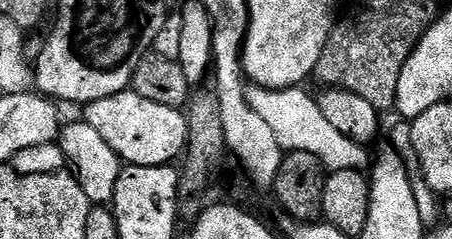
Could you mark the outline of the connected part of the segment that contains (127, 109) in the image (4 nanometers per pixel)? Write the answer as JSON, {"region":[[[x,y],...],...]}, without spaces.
{"region":[[[134,90],[95,100],[82,108],[81,115],[91,127],[100,132],[101,139],[105,139],[105,143],[126,164],[143,167],[168,165],[176,162],[186,150],[186,114],[180,108],[165,107],[164,104],[142,99]]]}

